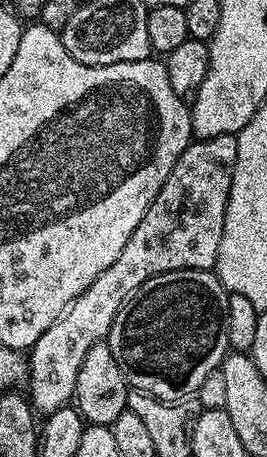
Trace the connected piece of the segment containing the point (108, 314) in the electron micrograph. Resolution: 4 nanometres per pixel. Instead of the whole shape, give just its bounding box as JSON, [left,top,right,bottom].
[27,135,237,414]

